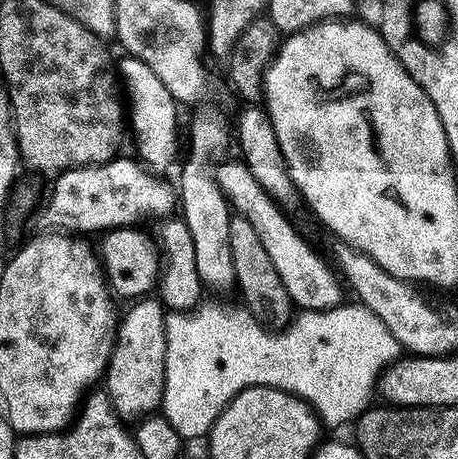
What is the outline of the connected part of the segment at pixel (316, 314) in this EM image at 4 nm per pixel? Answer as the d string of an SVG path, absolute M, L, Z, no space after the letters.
M200 303L188 313L165 314L166 370L164 371L161 412L184 439L205 438L224 407L236 394L253 385L263 385L291 393L309 403L323 426L357 422L368 407L366 396L387 365L399 360L398 340L382 320L361 303L343 304L336 309L304 309L285 329L271 331L241 304L206 305Z

